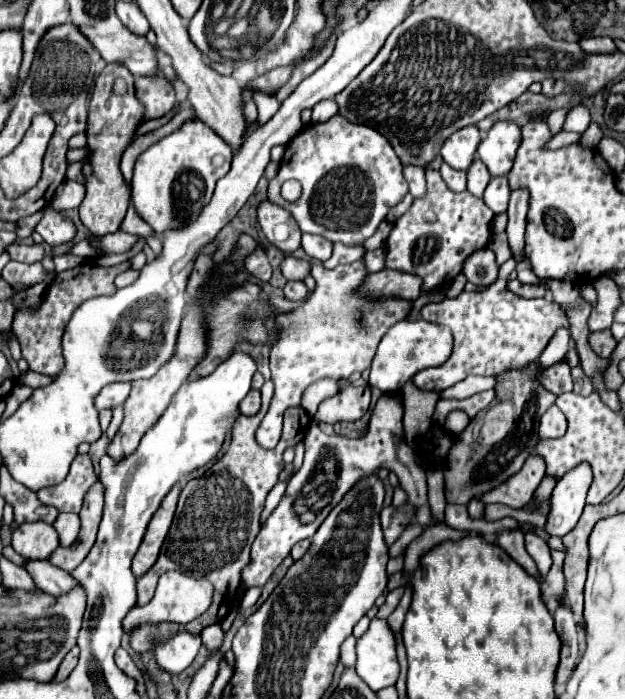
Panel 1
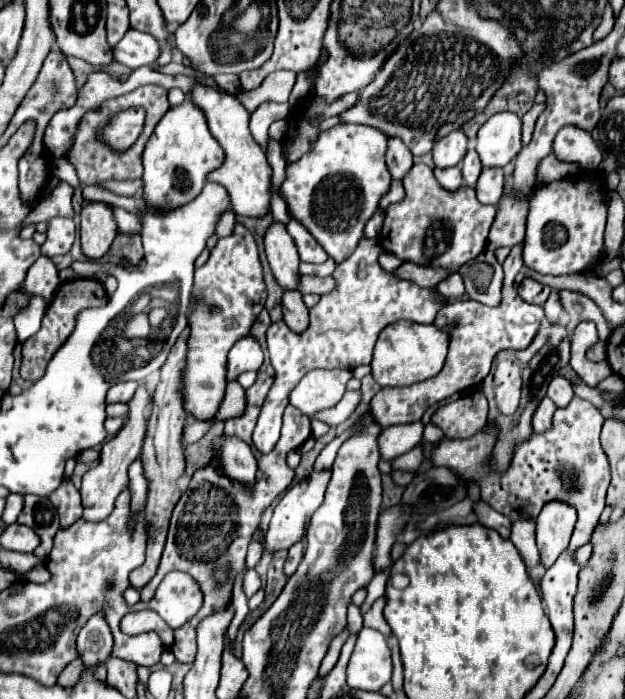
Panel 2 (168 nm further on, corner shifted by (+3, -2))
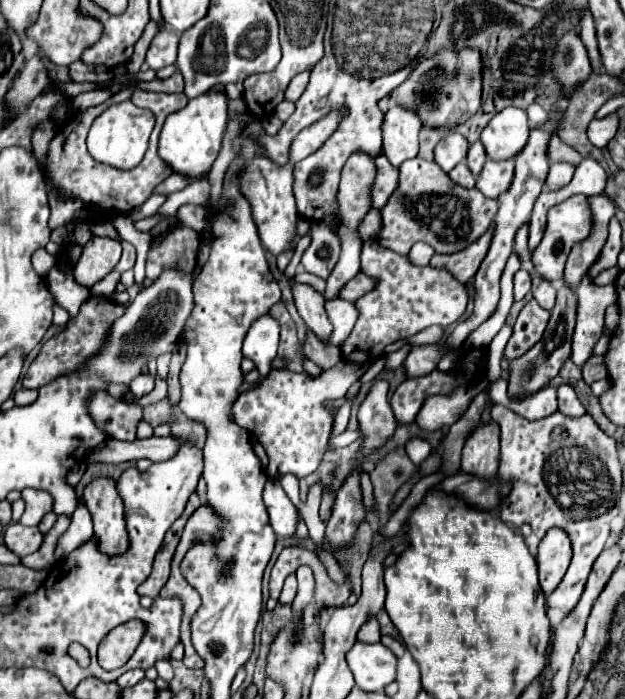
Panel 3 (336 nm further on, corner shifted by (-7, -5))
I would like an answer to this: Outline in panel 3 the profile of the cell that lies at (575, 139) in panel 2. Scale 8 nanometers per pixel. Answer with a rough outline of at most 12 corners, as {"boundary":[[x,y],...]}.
{"boundary":[[563,162],[551,164],[547,188],[559,190],[573,178],[575,168]]}

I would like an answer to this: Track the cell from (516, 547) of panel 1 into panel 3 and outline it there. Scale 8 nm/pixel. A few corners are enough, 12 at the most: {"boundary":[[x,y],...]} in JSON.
{"boundary":[[481,424],[465,442],[461,470],[493,478],[499,424]]}

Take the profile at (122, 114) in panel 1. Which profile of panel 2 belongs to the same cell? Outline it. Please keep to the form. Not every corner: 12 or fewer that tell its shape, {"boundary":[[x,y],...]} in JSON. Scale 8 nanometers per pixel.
{"boundary":[[113,207],[81,209],[81,247],[99,259],[117,235]]}

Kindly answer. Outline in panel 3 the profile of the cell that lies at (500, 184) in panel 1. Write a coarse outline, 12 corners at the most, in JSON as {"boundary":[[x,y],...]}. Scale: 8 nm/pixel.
{"boundary":[[487,160],[477,188],[499,198],[513,178],[513,160]]}

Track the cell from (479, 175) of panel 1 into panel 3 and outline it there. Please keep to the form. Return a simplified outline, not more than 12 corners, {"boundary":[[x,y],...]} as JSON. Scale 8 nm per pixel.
{"boundary":[[479,140],[469,146],[467,166],[475,176],[487,154]]}

